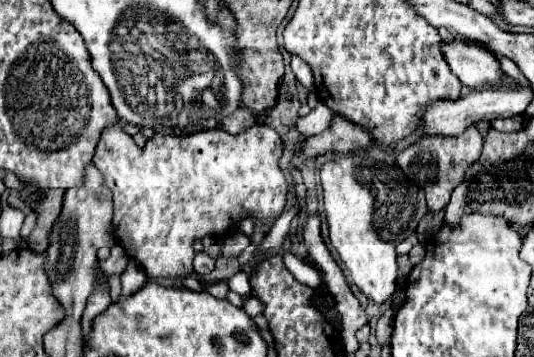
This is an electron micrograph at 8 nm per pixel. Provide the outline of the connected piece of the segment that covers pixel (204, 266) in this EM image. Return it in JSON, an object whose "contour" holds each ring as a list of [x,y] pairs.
{"contour":[[[197,252],[195,260],[193,260],[193,266],[195,266],[197,274],[209,274],[215,268],[215,260],[209,258],[205,252]]]}

